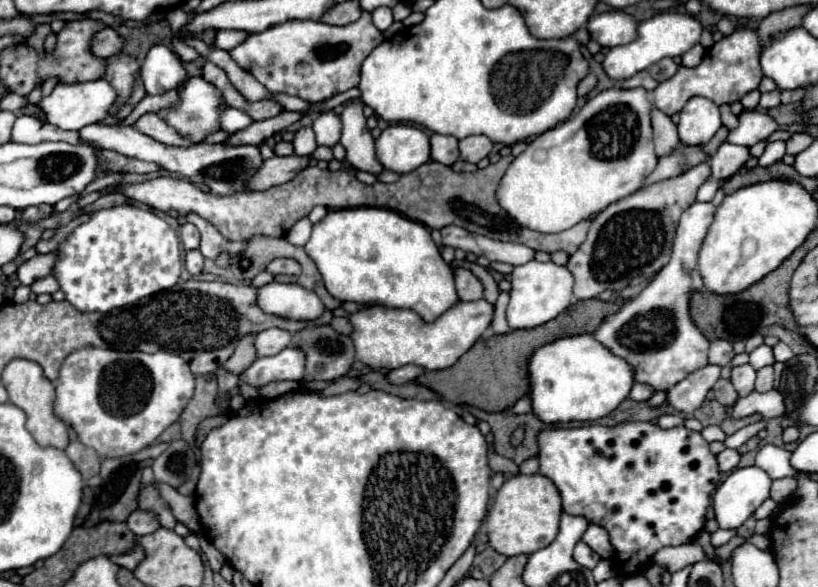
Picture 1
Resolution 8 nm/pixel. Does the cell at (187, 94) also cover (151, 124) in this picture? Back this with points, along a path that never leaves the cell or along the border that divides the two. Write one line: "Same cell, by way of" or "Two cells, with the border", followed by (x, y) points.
Two cells, with the border (157, 113), (168, 126), (174, 128), (184, 138), (188, 138), (193, 144)

